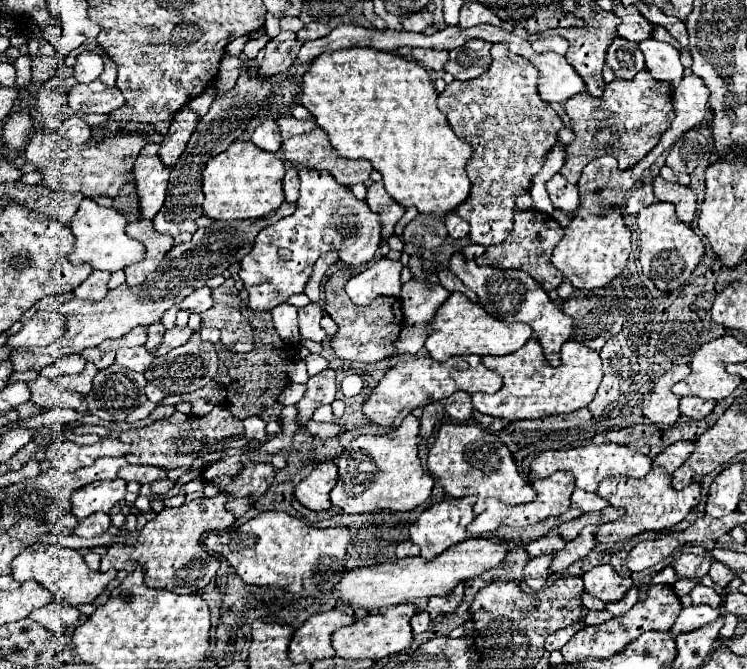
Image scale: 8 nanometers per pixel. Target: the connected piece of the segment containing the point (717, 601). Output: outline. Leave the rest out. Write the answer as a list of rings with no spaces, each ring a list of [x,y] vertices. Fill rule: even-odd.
[[[698,584],[696,588],[692,588],[690,596],[692,596],[694,604],[708,604],[712,608],[718,608],[722,604],[722,598],[712,588],[708,588],[704,584]]]

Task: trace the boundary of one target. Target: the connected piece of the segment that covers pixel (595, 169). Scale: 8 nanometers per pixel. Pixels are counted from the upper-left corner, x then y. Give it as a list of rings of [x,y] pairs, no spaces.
[[[612,156],[592,160],[578,180],[580,206],[564,228],[564,238],[554,248],[552,264],[570,280],[574,288],[594,290],[614,280],[626,266],[630,254],[630,230],[622,220],[626,192],[634,186],[630,170],[620,170]]]

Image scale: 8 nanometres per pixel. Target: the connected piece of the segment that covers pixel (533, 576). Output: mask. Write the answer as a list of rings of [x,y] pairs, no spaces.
[[[540,556],[540,558],[532,558],[526,568],[524,568],[524,582],[532,588],[532,590],[540,590],[548,576],[550,576],[550,562],[552,562],[552,556]]]

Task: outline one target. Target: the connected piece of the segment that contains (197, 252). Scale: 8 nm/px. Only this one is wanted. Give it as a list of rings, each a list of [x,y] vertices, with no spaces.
[[[284,202],[276,212],[268,214],[264,218],[232,220],[232,222],[214,220],[208,228],[198,228],[190,242],[176,244],[164,256],[164,260],[160,262],[156,272],[150,274],[140,286],[132,288],[128,284],[120,284],[116,290],[110,290],[106,294],[106,298],[102,298],[100,302],[72,298],[70,302],[60,306],[60,314],[66,316],[66,320],[68,320],[66,332],[56,342],[52,342],[44,348],[14,348],[10,354],[12,370],[40,372],[40,368],[56,362],[58,358],[62,358],[66,354],[78,354],[84,348],[100,346],[104,340],[120,338],[120,336],[128,334],[134,326],[148,326],[152,322],[158,322],[170,306],[180,304],[188,294],[192,294],[192,290],[202,288],[206,284],[206,280],[222,274],[224,270],[230,268],[230,264],[240,262],[252,250],[256,234],[264,226],[270,226],[272,222],[278,222],[280,218],[292,214],[292,210],[294,210],[294,204]]]

